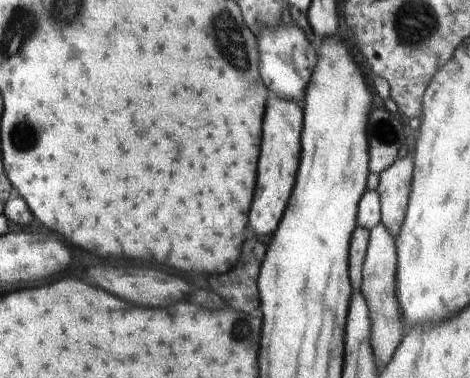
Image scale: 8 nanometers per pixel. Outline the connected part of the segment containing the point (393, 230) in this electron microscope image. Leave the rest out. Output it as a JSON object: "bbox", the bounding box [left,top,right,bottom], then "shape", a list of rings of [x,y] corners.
{"bbox":[377,159,413,240],"shape":[[[396,159],[380,174],[377,187],[381,202],[381,223],[396,240],[404,224],[406,207],[411,191],[413,159]]]}

